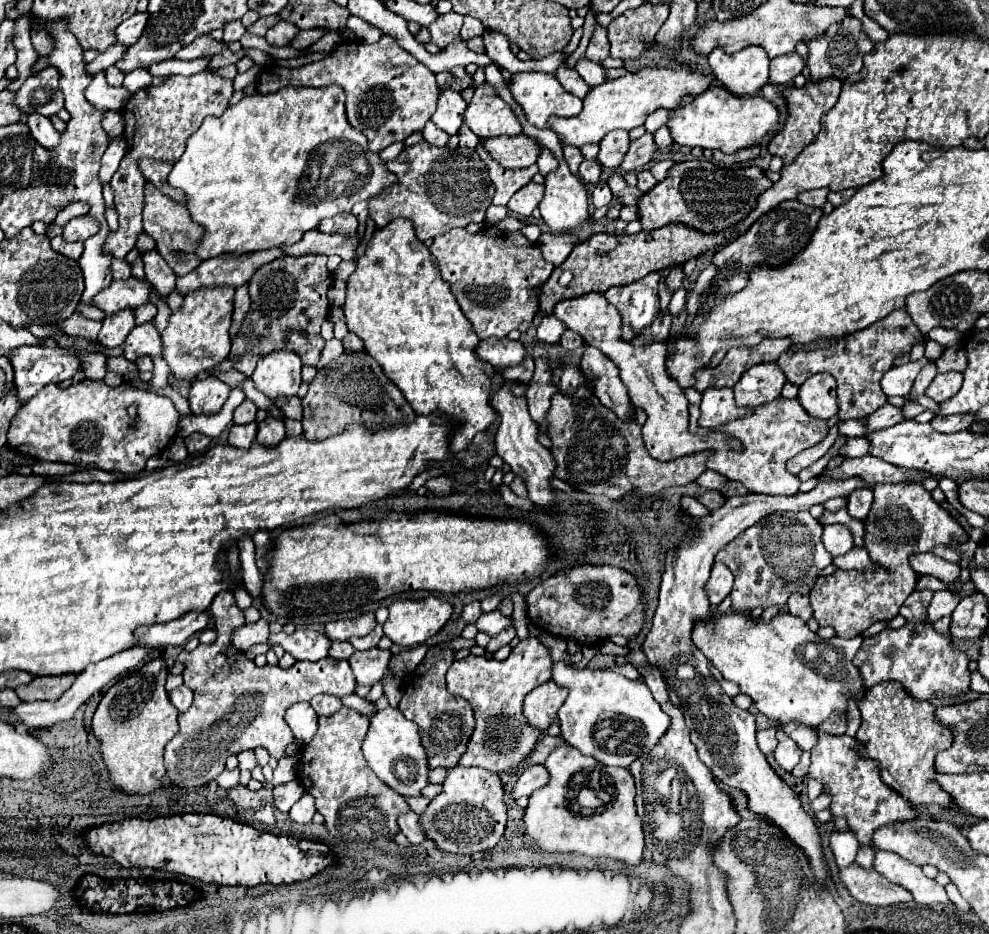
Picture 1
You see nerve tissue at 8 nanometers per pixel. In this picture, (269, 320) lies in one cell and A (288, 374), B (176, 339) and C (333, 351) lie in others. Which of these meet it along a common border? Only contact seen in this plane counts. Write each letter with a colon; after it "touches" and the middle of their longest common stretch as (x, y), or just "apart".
A: touches (278, 350)
B: touches (229, 348)
C: touches (320, 354)

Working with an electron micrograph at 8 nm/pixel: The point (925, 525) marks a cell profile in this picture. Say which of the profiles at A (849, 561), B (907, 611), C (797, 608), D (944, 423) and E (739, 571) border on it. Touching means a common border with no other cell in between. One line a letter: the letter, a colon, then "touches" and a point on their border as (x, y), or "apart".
A: touches (862, 569)
B: touches (905, 600)
C: touches (811, 606)
D: apart
E: touches (814, 586)

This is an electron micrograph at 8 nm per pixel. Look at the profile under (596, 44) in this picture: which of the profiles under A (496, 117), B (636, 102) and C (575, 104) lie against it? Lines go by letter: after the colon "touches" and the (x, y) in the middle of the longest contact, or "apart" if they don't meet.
A: apart
B: apart
C: apart

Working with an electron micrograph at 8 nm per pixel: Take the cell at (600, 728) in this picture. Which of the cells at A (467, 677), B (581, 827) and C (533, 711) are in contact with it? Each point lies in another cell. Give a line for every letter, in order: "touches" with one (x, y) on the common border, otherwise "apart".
A: touches (551, 669)
B: touches (596, 759)
C: touches (564, 699)

